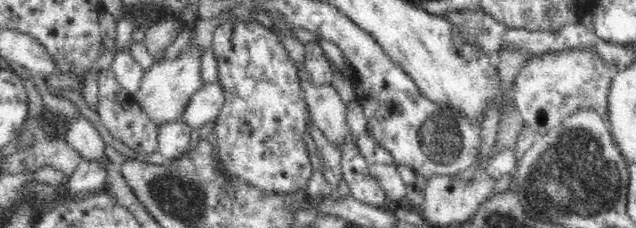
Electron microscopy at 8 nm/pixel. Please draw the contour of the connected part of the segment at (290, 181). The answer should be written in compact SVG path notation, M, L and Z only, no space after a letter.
M233 20L220 23L214 29L212 39L211 48L217 58L218 67L216 81L226 91L226 104L215 119L215 128L209 139L214 144L218 162L222 162L222 170L268 194L278 192L287 196L294 192L299 193L300 190L305 192L313 169L302 135L308 133L306 121L314 121L301 94L298 70L288 57L280 38L272 29L257 21Z

